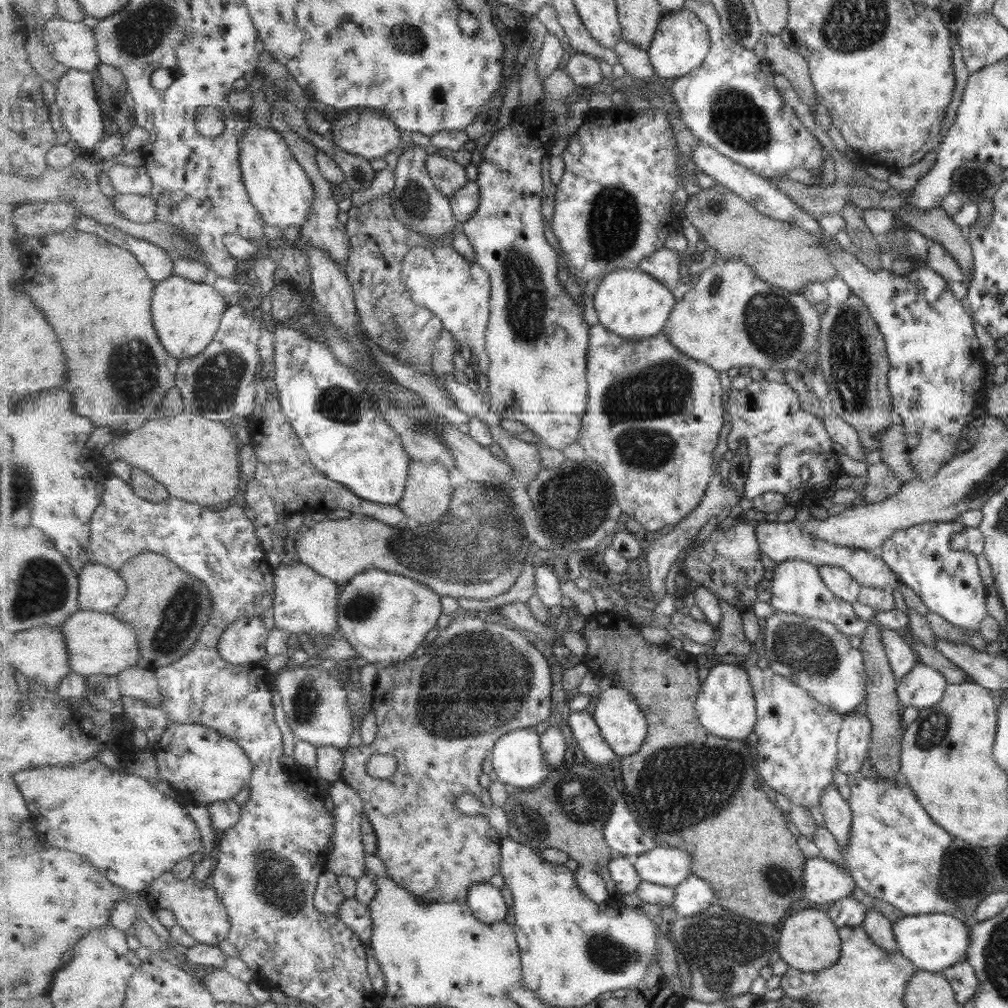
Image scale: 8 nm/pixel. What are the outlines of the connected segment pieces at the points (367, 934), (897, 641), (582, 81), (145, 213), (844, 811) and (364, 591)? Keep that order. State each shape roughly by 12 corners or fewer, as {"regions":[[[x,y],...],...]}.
{"regions":[[[345,899],[338,917],[370,942],[374,922],[367,904]],[[878,626],[888,665],[897,683],[914,656],[896,630]],[[572,54],[565,69],[580,87],[612,83],[590,55]],[[117,193],[114,207],[133,222],[156,220],[151,195]],[[833,782],[819,798],[824,827],[843,848],[851,813]],[[381,569],[342,585],[338,621],[379,667],[443,614],[430,586]]]}

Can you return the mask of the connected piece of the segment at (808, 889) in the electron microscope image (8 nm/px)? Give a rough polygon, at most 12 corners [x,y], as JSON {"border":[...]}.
{"border":[[805,860],[801,898],[815,904],[851,896],[844,868]]}

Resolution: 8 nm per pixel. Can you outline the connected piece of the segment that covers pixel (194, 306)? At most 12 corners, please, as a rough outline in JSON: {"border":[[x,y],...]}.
{"border":[[173,276],[154,291],[160,341],[175,358],[201,354],[230,301]]}

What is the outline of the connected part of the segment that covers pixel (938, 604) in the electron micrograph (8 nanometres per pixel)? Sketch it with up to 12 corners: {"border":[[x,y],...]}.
{"border":[[959,521],[893,532],[876,553],[964,632],[987,615]]}

